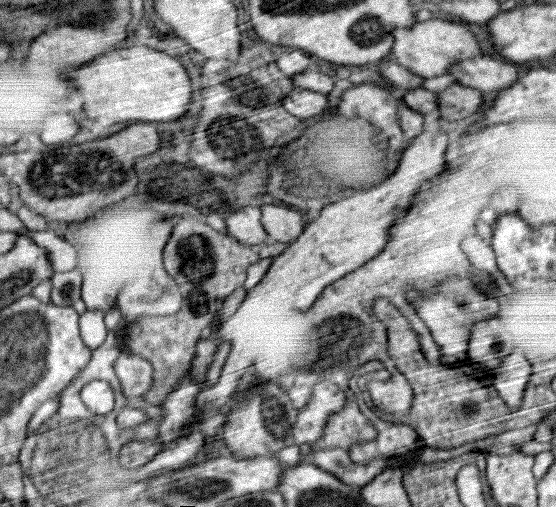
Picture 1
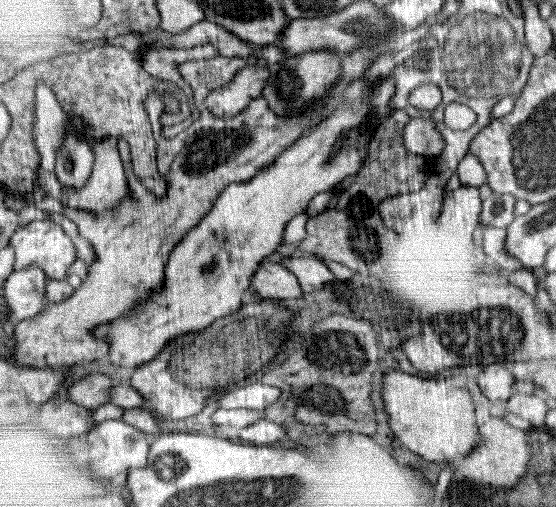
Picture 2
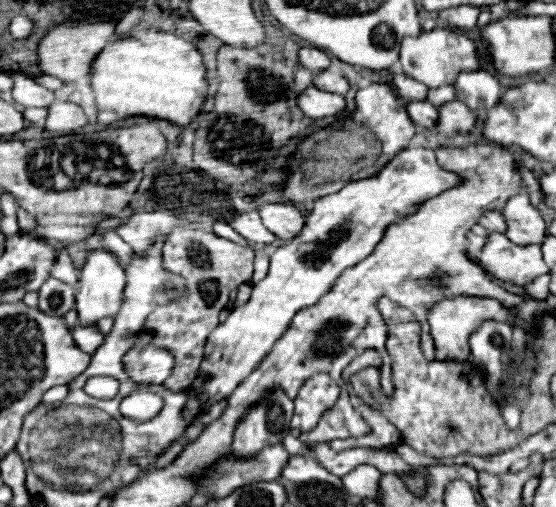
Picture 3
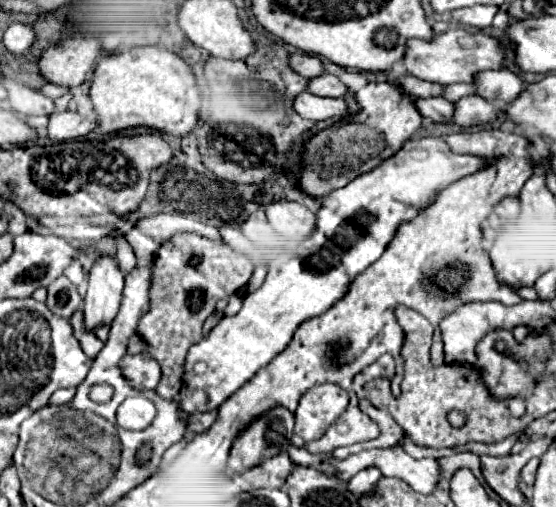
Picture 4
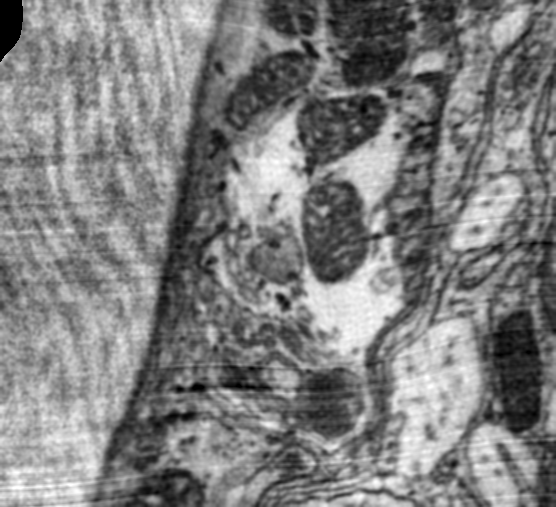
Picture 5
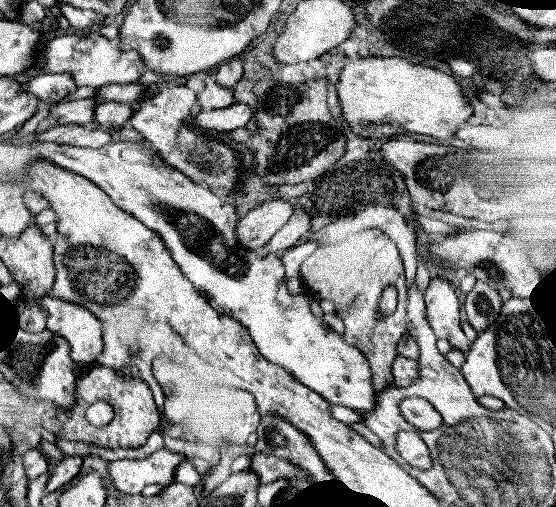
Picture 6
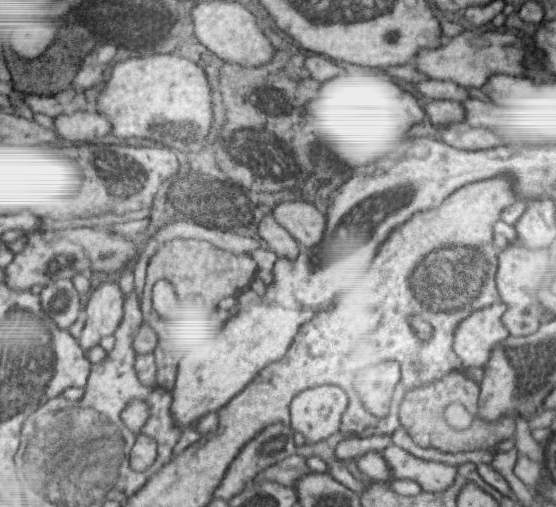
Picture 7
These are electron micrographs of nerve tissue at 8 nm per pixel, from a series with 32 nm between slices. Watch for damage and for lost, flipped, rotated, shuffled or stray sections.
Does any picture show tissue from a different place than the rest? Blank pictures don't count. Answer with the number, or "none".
5

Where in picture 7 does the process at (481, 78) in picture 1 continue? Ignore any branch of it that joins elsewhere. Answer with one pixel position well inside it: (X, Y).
(506, 91)

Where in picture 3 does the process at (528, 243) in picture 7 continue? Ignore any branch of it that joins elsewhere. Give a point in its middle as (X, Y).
(526, 225)

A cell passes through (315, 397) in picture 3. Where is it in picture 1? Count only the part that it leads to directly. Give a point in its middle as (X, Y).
(328, 399)

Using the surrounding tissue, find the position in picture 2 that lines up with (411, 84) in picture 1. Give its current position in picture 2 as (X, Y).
(136, 413)

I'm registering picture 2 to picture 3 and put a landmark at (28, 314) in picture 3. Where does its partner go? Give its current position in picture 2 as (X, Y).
(525, 193)

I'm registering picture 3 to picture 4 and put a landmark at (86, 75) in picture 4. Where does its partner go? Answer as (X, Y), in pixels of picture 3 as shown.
(92, 65)

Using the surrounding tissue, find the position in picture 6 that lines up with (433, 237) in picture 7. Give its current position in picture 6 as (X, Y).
(117, 236)

